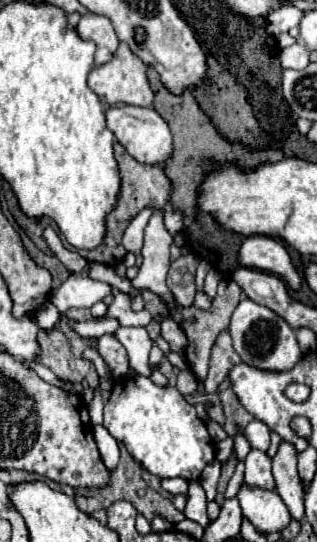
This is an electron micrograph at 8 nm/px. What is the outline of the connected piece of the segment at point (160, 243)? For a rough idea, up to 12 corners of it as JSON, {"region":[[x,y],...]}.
{"region":[[163,209],[145,229],[143,265],[133,289],[149,289],[173,307],[165,277],[171,265],[171,233]]}

